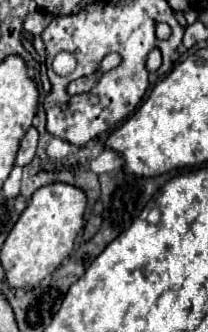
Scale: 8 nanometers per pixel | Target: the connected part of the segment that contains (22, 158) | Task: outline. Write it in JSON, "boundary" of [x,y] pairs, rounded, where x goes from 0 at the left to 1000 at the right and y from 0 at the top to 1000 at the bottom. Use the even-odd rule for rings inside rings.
{"boundary":[[[144,383],[135,401],[115,407],[115,419],[96,425],[96,449],[87,449],[77,497],[96,497],[96,503],[135,497],[135,491],[154,485],[154,473],[163,473],[173,443],[183,443],[183,395],[173,395],[173,383]]]}

